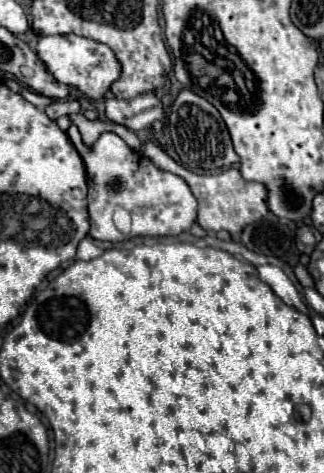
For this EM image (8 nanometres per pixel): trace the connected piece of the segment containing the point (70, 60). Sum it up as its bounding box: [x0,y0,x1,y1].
[36,34,120,100]

